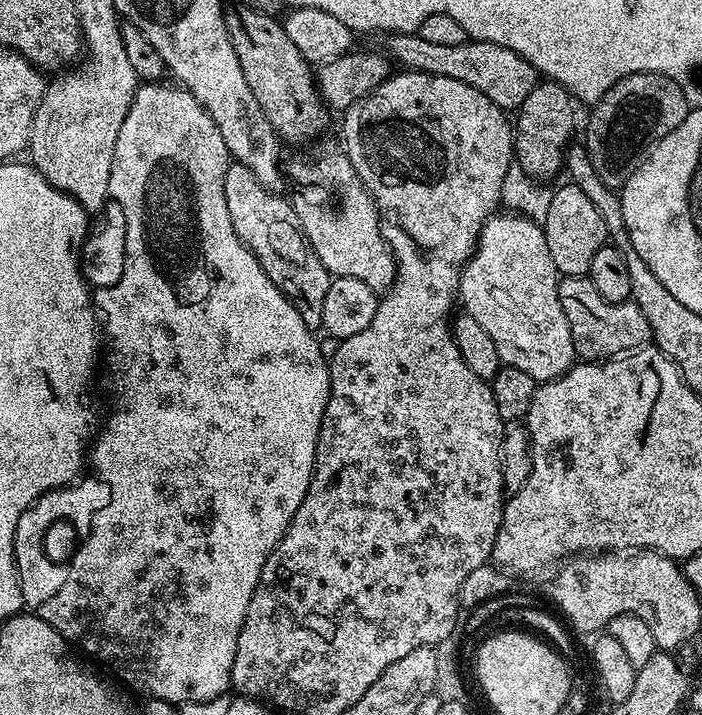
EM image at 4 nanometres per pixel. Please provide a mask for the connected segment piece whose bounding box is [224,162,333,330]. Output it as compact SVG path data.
M235 162L228 165L224 175L224 185L226 210L230 210L230 222L234 222L234 230L238 238L258 258L270 282L274 282L274 286L278 286L278 290L282 290L284 297L296 307L298 314L302 314L302 322L306 322L306 326L310 329L319 329L322 325L322 302L326 302L326 290L332 284L333 277L326 270L326 266L322 266L318 254L314 254L314 250L308 245L291 203L285 197L283 200L280 192L272 192L266 186L262 186L262 182L254 178L254 170Z

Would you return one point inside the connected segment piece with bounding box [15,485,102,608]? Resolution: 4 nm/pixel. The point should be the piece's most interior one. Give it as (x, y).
(41, 544)

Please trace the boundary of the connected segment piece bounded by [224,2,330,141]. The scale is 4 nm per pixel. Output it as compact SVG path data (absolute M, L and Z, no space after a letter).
M242 2L224 9L230 42L247 85L254 91L267 120L281 139L300 140L320 133L330 114L316 89L311 63L290 40L283 23L276 19L275 15L259 12Z

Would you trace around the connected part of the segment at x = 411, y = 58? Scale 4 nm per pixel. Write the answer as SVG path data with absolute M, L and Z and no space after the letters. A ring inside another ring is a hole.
M393 32L387 40L387 55L395 63L397 60L405 69L414 72L429 72L442 78L454 78L454 82L466 82L466 86L474 86L474 90L486 94L490 102L494 102L505 110L519 109L526 94L530 94L530 90L538 83L536 68L530 66L526 58L494 42L468 38L458 46L437 46L434 43L425 42L414 32Z

